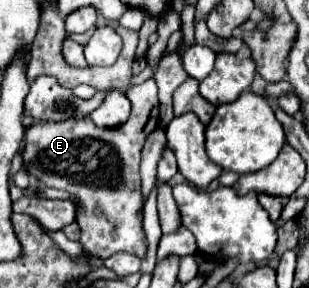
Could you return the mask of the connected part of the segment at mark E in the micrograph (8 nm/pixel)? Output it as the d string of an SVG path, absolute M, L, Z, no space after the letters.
M154 78L128 90L132 114L116 128L96 128L90 116L64 122L34 122L26 128L22 166L40 184L64 190L78 202L76 222L80 224L80 246L84 254L106 260L124 250L146 258L146 234L142 228L144 196L140 192L140 152L146 136L159 125L158 86Z

